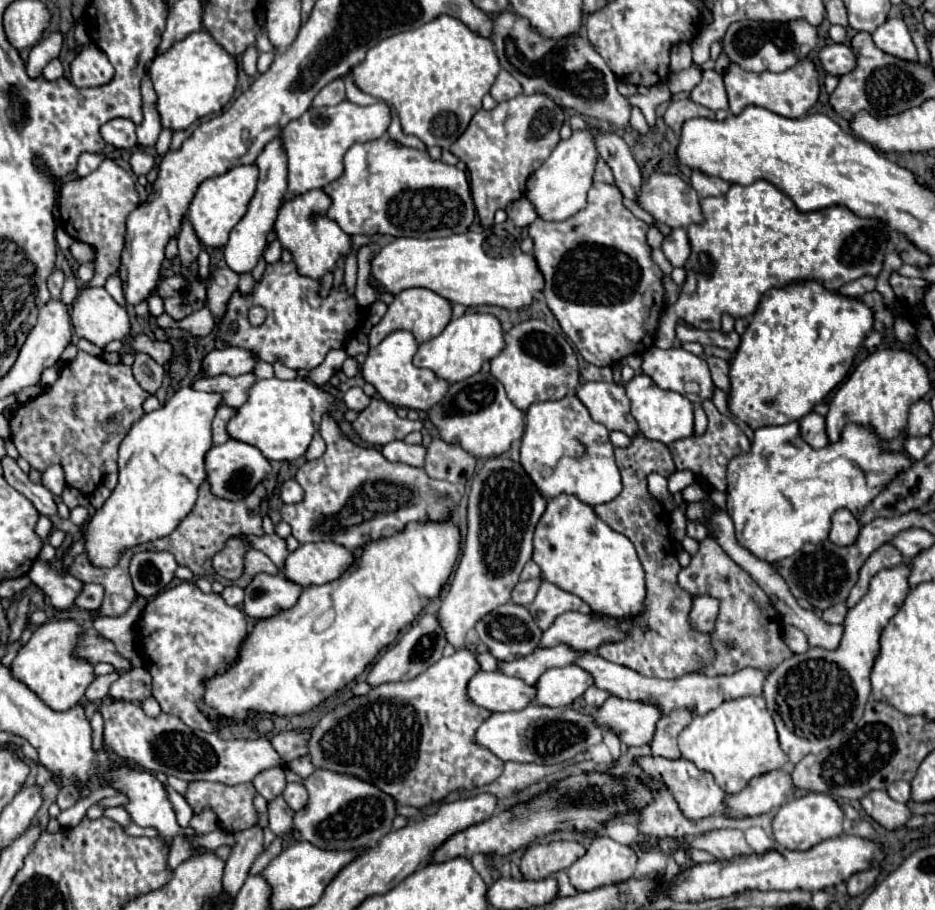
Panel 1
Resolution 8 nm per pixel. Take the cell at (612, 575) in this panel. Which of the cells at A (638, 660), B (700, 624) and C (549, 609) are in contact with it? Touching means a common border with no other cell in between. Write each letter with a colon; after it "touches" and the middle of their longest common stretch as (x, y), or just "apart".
A: touches (636, 554)
B: apart
C: touches (569, 593)

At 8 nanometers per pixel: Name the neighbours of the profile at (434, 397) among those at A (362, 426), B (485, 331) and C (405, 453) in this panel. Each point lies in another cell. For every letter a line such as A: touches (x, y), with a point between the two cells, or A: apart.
A: touches (386, 401)
B: touches (427, 368)
C: apart

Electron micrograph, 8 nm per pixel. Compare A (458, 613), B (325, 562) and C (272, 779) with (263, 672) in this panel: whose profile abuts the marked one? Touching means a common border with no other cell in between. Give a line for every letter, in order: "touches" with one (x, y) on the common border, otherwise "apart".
A: touches (454, 568)
B: touches (335, 578)
C: apart

